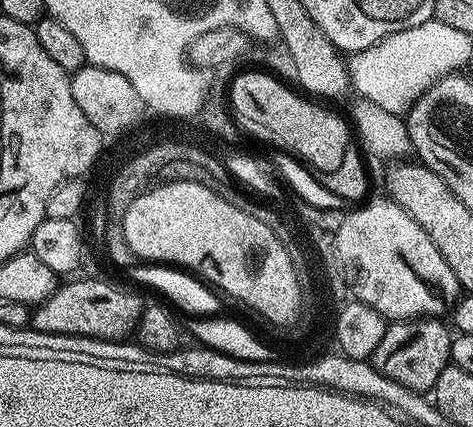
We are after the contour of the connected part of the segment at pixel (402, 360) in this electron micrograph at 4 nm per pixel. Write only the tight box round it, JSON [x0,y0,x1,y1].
[371,316,454,391]

